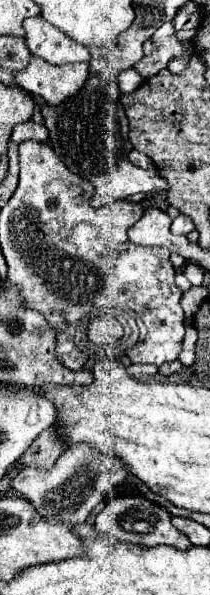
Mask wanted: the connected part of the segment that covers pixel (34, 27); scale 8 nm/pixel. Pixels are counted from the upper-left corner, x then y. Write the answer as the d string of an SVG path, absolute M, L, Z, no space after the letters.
M42 16L26 18L26 46L30 54L44 58L48 64L68 64L68 62L88 62L90 54L86 46L74 42L64 32L54 28Z

